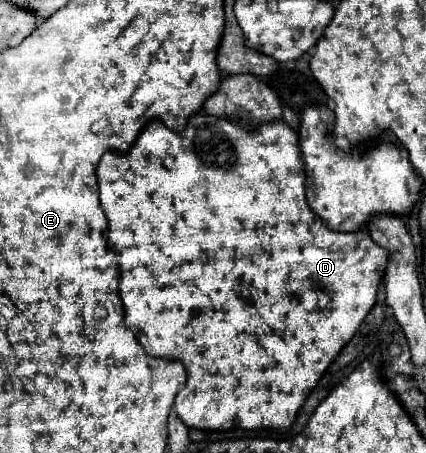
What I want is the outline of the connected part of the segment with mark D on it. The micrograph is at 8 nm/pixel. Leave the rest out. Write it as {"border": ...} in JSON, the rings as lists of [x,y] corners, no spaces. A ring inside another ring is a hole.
{"border":[[[195,113],[187,119],[183,131],[175,131],[163,125],[163,121],[149,121],[139,133],[137,141],[125,153],[109,151],[103,153],[99,167],[99,193],[101,209],[109,221],[107,249],[115,255],[119,267],[119,297],[125,309],[125,325],[133,331],[139,345],[151,357],[171,357],[181,359],[187,369],[187,383],[175,397],[175,413],[187,427],[217,431],[217,429],[289,429],[303,401],[317,385],[325,369],[355,335],[363,317],[369,313],[377,299],[377,287],[383,279],[387,267],[387,251],[379,247],[367,231],[331,231],[307,205],[305,199],[305,173],[303,161],[299,157],[297,133],[281,119],[271,123],[261,123],[257,127],[243,127],[239,121],[227,117],[215,117],[207,113]],[[319,293],[327,295],[329,305],[319,307]]]}

